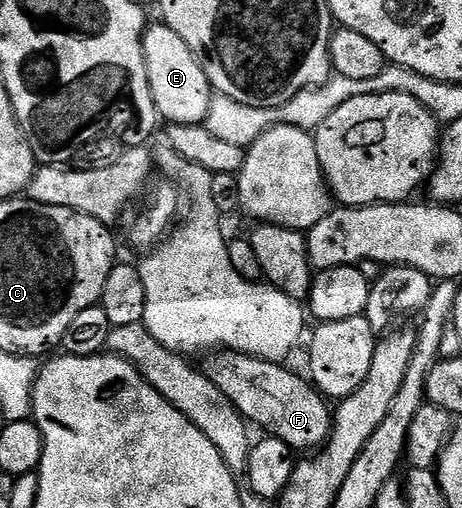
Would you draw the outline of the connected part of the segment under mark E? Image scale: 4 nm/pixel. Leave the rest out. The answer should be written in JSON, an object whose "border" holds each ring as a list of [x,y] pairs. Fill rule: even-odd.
{"border":[[[152,24],[143,34],[145,63],[149,71],[149,87],[160,118],[172,125],[203,125],[207,120],[213,90],[203,70],[203,62],[189,51],[185,39],[169,26]]]}

